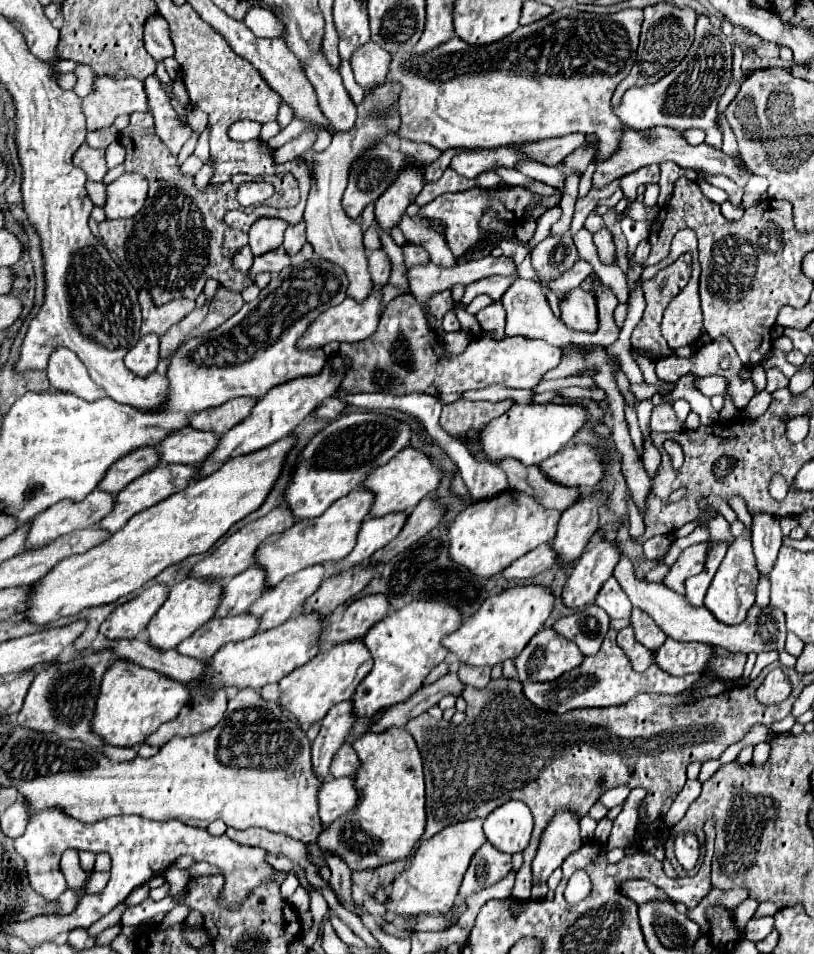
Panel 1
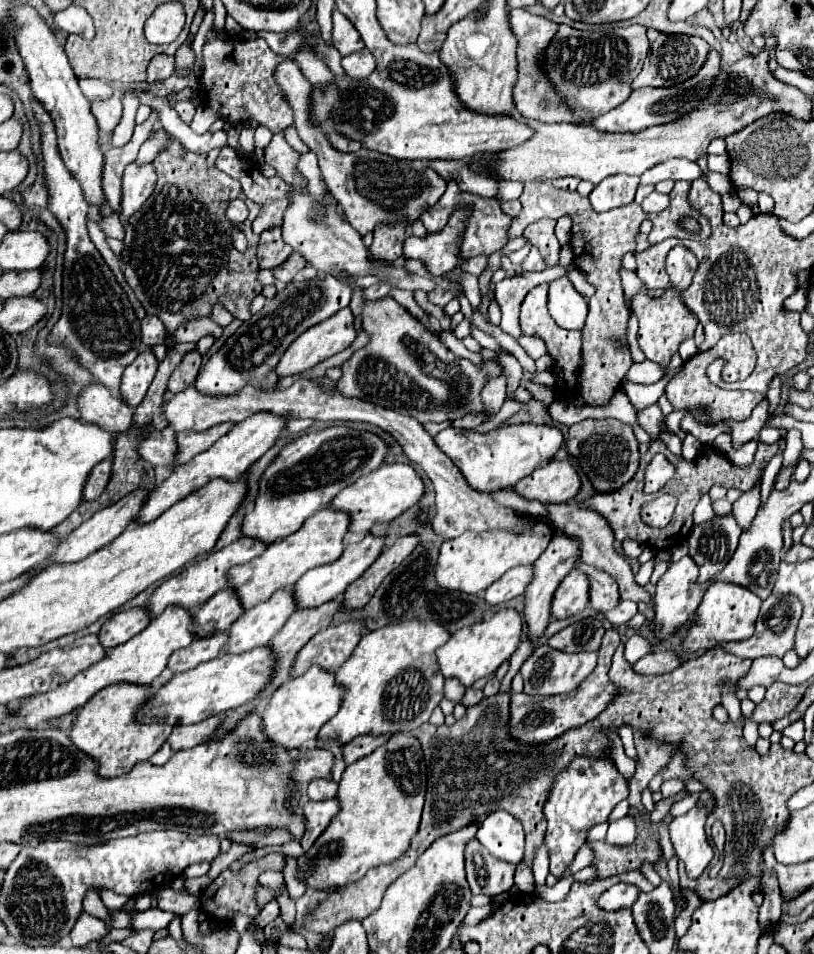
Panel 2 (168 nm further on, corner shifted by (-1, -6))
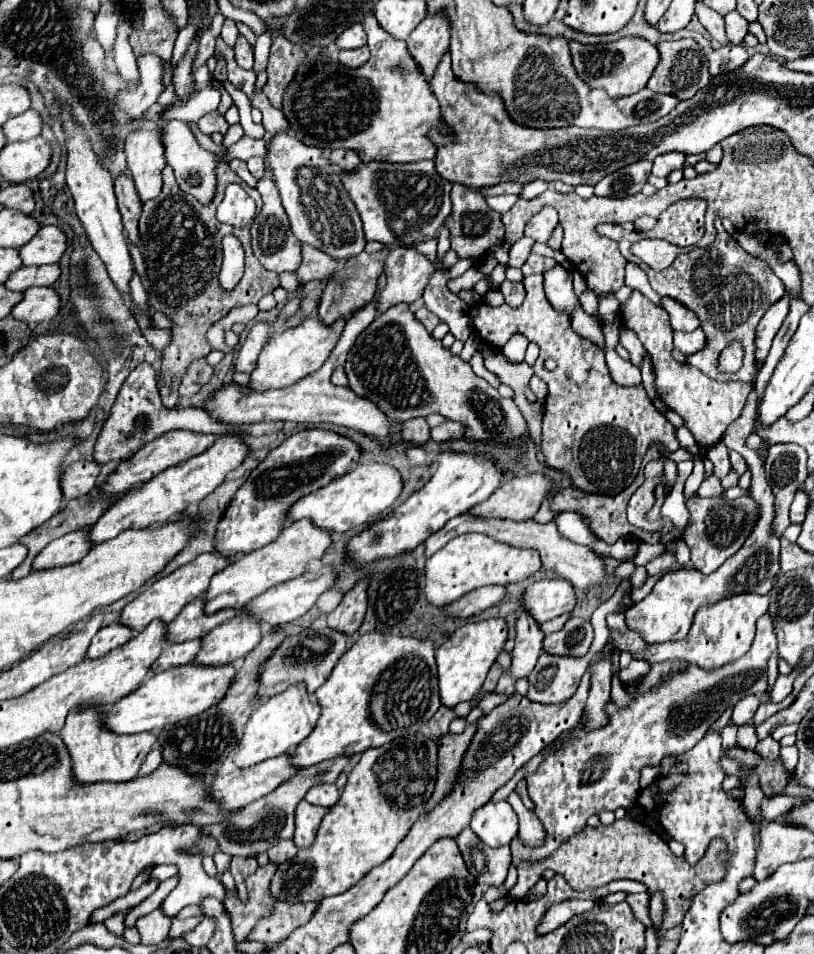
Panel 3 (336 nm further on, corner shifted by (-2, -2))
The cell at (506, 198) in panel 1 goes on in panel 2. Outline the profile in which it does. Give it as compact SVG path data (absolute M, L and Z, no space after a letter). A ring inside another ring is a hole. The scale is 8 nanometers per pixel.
M456 210L452 214L450 222L446 224L446 230L442 230L438 234L428 234L428 238L424 238L424 240L408 234L404 240L402 258L420 260L432 276L442 276L442 274L454 270L456 264L460 262L458 246L460 246L468 216L470 216L470 212Z

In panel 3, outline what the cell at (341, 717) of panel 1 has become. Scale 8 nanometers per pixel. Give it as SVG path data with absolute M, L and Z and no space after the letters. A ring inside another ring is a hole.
M319 784L307 792L305 800L311 804L317 804L317 806L331 808L339 800L339 790L335 784Z

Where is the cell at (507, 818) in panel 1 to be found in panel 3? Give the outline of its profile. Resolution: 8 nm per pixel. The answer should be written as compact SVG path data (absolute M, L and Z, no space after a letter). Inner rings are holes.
M507 800L487 802L473 814L471 830L491 848L511 844L517 836L517 814Z

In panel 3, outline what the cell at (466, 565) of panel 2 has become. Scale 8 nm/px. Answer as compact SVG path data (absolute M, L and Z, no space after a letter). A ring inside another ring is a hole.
M469 532L453 538L439 552L435 552L427 560L425 570L427 570L425 574L427 600L435 606L441 606L441 604L455 602L463 594L485 584L511 584L511 582L525 580L527 576L533 576L537 570L541 570L541 562L535 550L521 550L497 542L491 536Z

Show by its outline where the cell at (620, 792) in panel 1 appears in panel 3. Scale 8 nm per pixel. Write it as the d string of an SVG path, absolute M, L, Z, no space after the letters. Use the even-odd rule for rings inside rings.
M641 892L641 894L629 894L627 896L629 906L633 908L633 914L639 922L643 922L647 928L653 928L651 918L649 918L649 894Z

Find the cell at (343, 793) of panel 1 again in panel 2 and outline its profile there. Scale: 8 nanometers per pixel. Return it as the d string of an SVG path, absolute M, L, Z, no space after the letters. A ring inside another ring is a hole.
M332 798L330 802L310 802L308 800L302 806L302 816L306 820L306 830L304 830L304 836L300 838L300 844L302 844L304 850L310 850L314 840L326 830L326 826L330 824L330 820L334 818L336 812L338 812L336 798Z

